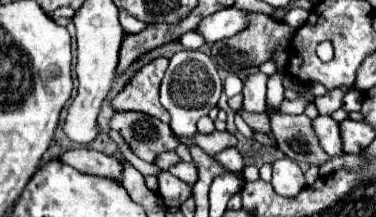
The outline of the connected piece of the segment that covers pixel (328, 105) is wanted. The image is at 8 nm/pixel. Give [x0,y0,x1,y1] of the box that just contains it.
[313,88,356,114]

